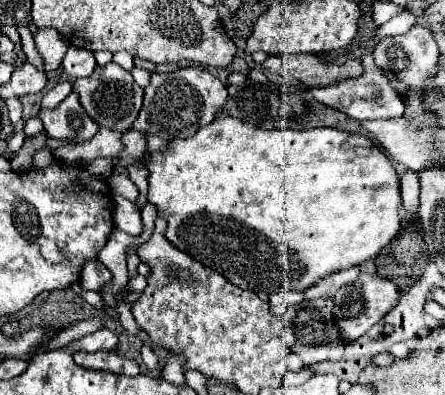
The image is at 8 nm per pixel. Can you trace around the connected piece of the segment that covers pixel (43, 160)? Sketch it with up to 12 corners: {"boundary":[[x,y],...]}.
{"boundary":[[42,148],[32,156],[34,168],[54,162],[52,150]]}

